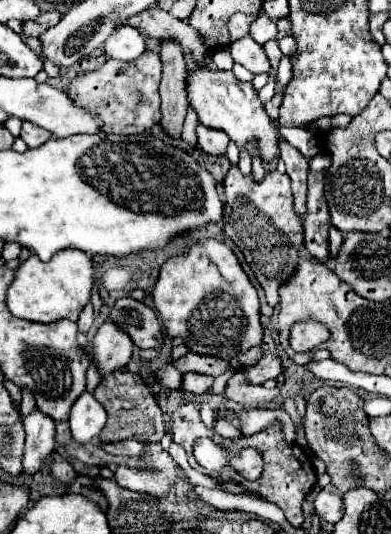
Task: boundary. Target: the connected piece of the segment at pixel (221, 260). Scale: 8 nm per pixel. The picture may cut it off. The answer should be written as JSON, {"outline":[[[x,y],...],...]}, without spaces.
{"outline":[[[215,238],[197,242],[187,254],[171,258],[161,266],[159,280],[153,288],[153,302],[159,310],[167,336],[179,338],[191,352],[237,362],[239,354],[251,350],[253,346],[261,346],[263,324],[259,314],[259,294],[241,268],[233,250],[227,248],[227,244],[217,242]]]}

